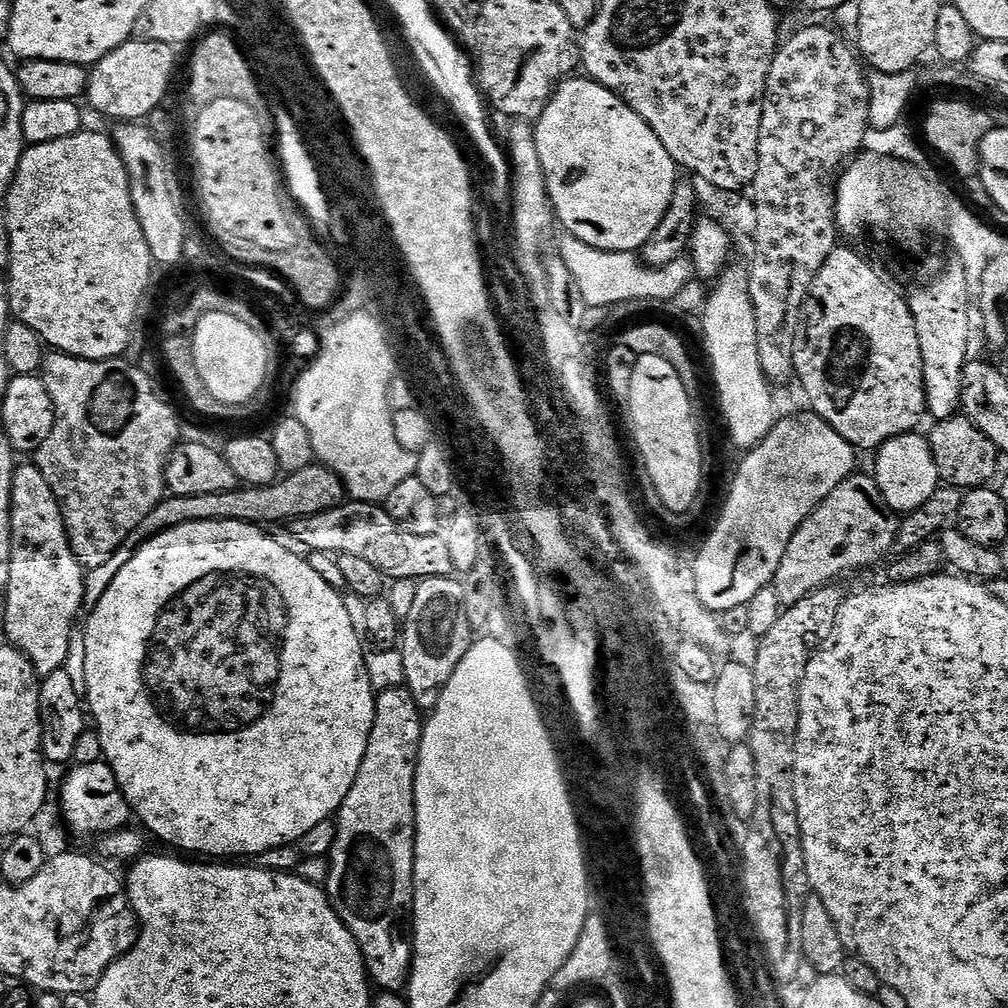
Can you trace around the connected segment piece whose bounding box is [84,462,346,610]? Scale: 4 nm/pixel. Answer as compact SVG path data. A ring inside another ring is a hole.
M314 462L297 472L289 472L283 478L277 479L270 484L263 484L260 488L251 486L237 486L229 492L218 494L190 494L189 496L165 495L154 510L130 530L130 538L100 567L89 569L84 581L84 605L90 609L98 604L102 594L109 589L110 582L117 577L118 571L122 570L126 562L130 560L135 549L145 544L147 540L157 536L160 532L182 526L190 522L206 522L207 520L233 520L243 524L254 524L257 526L269 526L275 520L302 520L306 516L322 514L326 510L336 508L345 503L346 493L340 476L334 474L326 464Z

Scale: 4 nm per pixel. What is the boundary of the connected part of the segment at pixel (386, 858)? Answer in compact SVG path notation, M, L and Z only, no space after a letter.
M393 690L377 695L374 726L358 778L334 817L336 841L328 862L328 900L358 942L369 981L377 989L395 994L407 989L408 977L412 974L416 763L424 725L421 709L407 691Z

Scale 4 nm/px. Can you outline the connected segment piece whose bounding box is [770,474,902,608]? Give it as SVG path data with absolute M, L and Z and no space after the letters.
M871 475L848 476L837 486L824 501L798 526L798 530L790 538L790 546L786 546L786 554L782 554L782 562L778 562L778 570L774 574L771 587L778 594L778 602L789 608L802 598L820 588L829 587L839 576L847 572L856 572L859 568L868 568L876 564L888 551L896 548L896 537L900 534L901 517L882 498L882 490L878 490L875 479Z

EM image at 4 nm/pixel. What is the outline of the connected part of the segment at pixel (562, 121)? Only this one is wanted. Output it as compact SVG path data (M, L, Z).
M569 78L557 87L546 110L535 121L536 145L542 170L546 174L548 196L552 199L555 219L564 223L563 231L588 246L606 252L639 253L645 242L658 230L658 222L674 198L678 183L676 164L658 142L658 134L597 80Z

